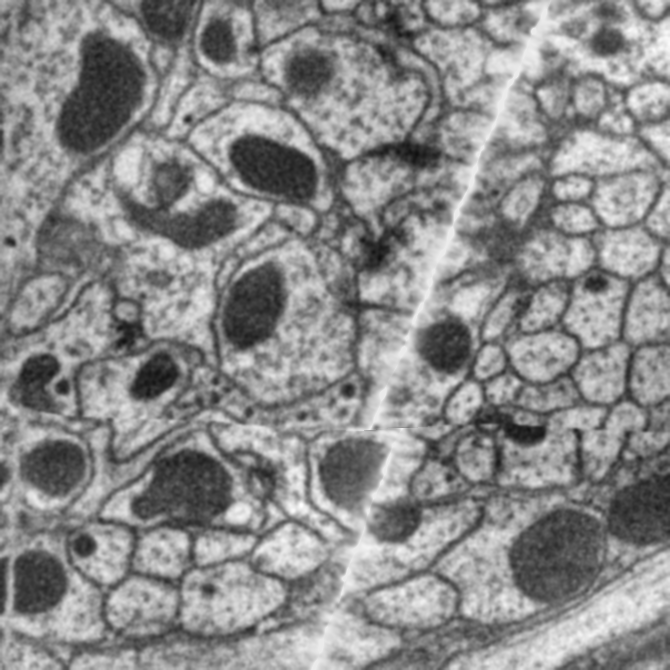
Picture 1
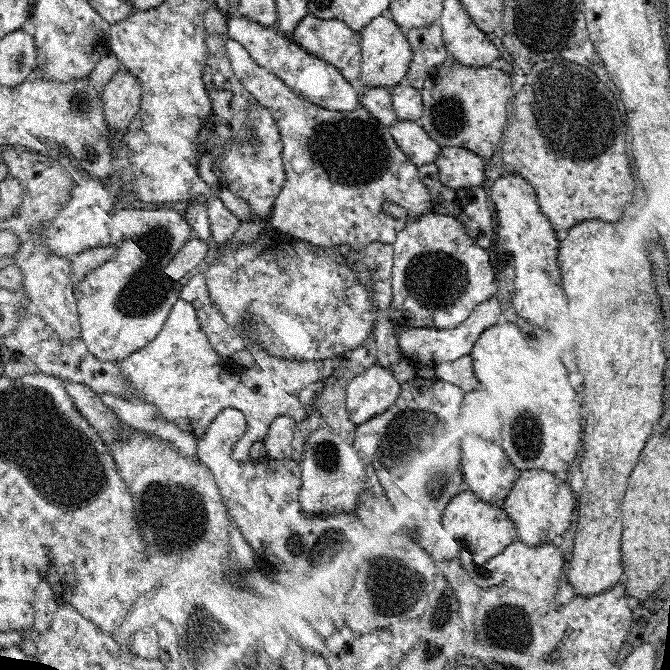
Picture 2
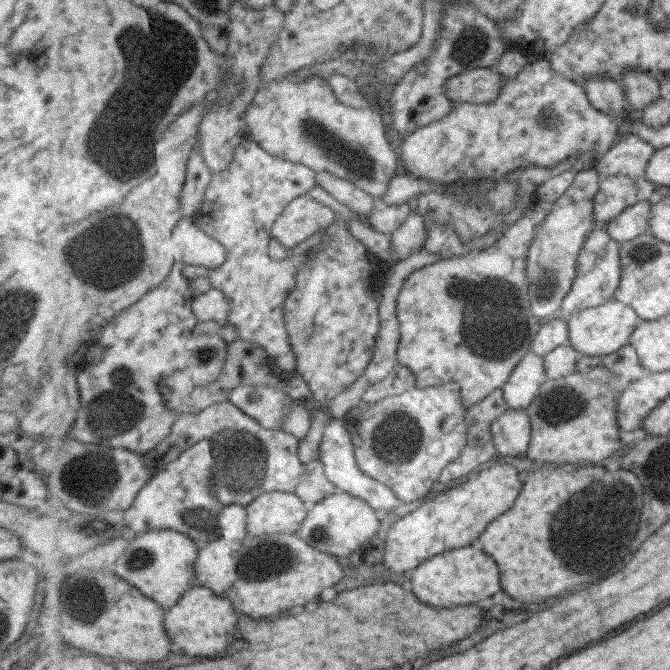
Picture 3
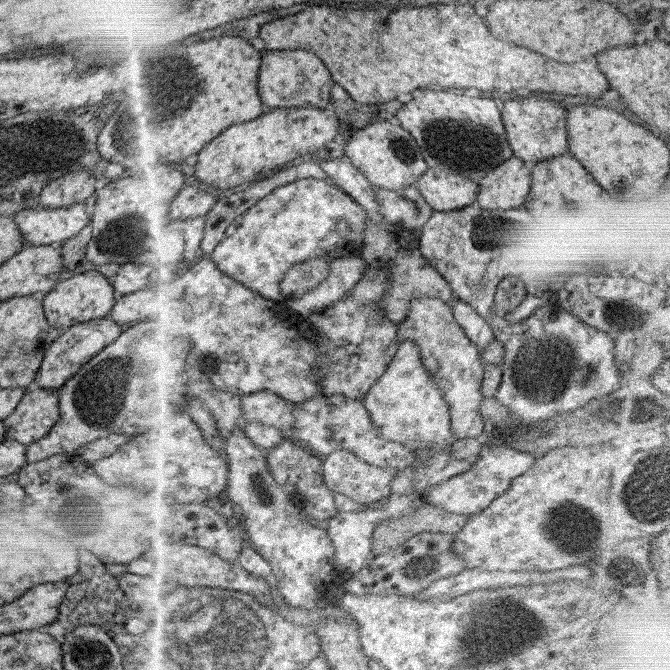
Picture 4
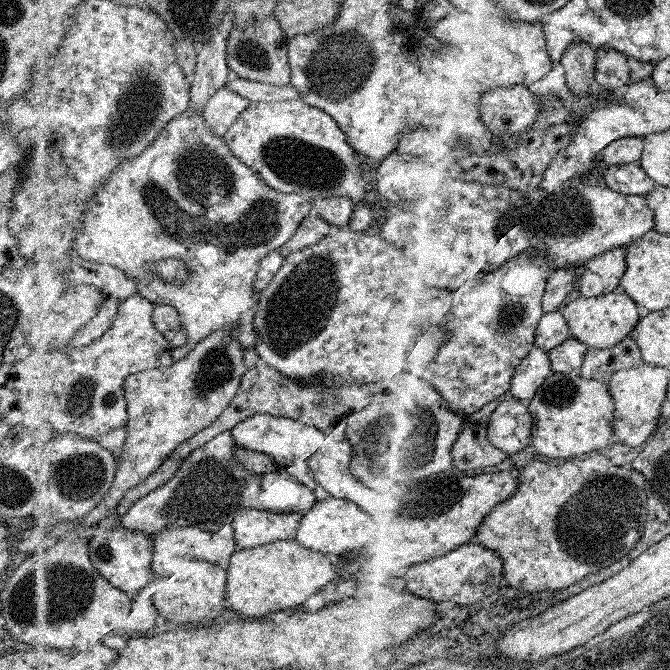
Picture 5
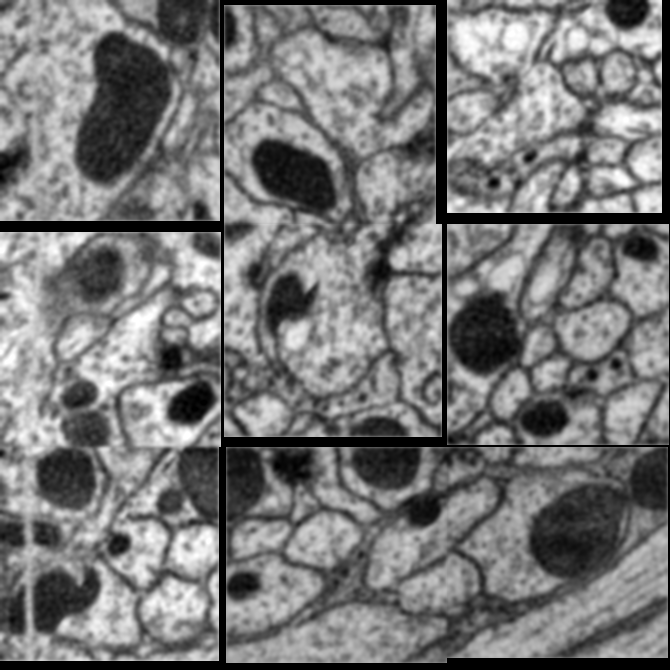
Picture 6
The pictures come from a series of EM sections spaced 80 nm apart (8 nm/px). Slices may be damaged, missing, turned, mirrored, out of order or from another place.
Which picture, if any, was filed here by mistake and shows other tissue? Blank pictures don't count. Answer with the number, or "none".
none

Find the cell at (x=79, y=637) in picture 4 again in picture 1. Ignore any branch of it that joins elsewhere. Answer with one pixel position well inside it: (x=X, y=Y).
(x=448, y=8)

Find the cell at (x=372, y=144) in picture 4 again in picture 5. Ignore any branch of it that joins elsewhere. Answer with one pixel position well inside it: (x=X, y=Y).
(x=336, y=526)

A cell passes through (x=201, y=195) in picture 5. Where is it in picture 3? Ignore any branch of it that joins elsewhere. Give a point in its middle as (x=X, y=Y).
(x=240, y=208)

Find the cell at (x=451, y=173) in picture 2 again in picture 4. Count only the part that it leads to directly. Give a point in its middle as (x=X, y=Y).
(x=187, y=201)

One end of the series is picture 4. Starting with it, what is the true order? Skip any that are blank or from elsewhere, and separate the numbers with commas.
4, 3, 2, 6, 1, 5

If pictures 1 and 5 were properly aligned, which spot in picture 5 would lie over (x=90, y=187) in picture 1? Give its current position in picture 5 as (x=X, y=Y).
(x=127, y=197)

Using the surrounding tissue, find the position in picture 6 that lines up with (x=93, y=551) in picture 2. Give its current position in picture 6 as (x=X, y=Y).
(x=40, y=197)

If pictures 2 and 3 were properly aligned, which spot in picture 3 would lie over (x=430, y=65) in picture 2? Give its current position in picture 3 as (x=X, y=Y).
(x=600, y=375)

